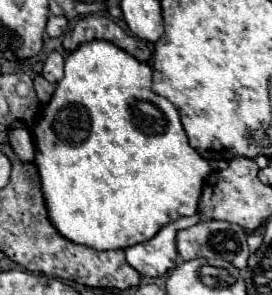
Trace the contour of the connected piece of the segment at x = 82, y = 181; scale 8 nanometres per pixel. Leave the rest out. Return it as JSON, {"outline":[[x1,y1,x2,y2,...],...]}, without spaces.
{"outline":[[89,41,81,47,77,47,65,61,65,77,55,85,53,97,47,105,43,105,37,123,33,127,33,143,35,143,35,165,41,177,41,189,49,213,49,221,53,227,69,241,97,249,97,251,109,251,109,249,127,249,137,243,149,241,163,225,177,221,183,215,195,215,203,183,207,175,211,173,209,163,189,145,185,129,181,125,181,117,171,101,151,91,151,67,137,61,123,49,117,49,117,45,109,41]]}

